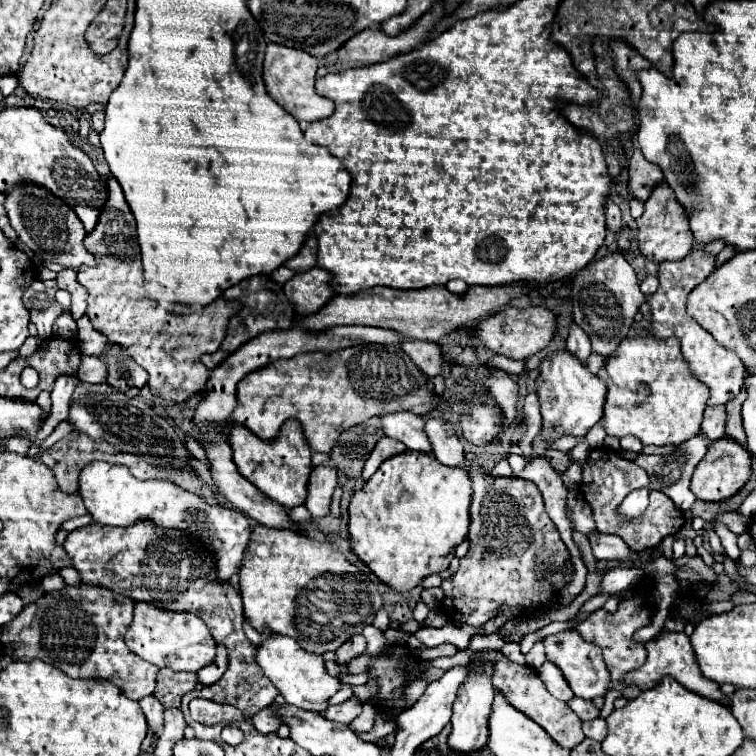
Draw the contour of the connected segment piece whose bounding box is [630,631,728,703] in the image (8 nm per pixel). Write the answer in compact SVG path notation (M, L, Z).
M676 631L658 633L652 641L646 643L646 651L648 651L646 663L640 669L630 673L632 675L632 683L638 685L642 691L654 687L664 675L672 675L686 689L690 689L694 693L700 693L700 695L704 695L708 699L716 699L720 703L728 703L728 697L722 695L720 685L714 683L714 681L706 681L706 677L702 677L702 673L698 673L698 665L694 661L694 651L690 649L690 639L688 639L688 635L684 631L680 631L680 633L676 633Z

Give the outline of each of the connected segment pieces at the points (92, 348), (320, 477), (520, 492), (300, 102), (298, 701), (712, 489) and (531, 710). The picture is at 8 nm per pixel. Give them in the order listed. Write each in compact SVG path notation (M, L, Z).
M82 317L82 321L78 321L78 347L80 347L80 351L96 353L100 357L106 343L108 343L106 335L102 335L100 331L94 329L90 317Z
M324 463L312 469L308 483L308 497L304 501L304 507L312 513L312 521L320 521L330 513L330 503L336 485L338 477L336 467L332 463Z
M480 463L470 465L472 481L472 507L470 507L470 549L460 559L456 575L442 581L444 601L440 611L454 623L472 627L484 625L496 617L500 605L526 605L534 611L542 601L548 601L554 591L538 581L538 569L546 565L550 549L564 549L556 525L544 511L540 489L518 477L496 477L484 471Z
M268 43L266 47L262 71L266 89L270 97L278 101L298 121L312 123L312 121L326 119L330 117L330 113L334 113L334 103L326 97L320 97L314 91L316 69L318 69L318 61L310 57L310 53L302 53L302 49L290 49L278 43Z
M264 629L264 633L260 635L262 635L262 645L256 647L256 663L262 667L266 677L276 685L276 689L280 689L286 703L298 709L322 713L326 709L326 701L342 687L340 679L328 675L324 669L324 659L320 655L304 651L296 639L272 633L268 629Z
M728 437L716 439L710 443L704 459L698 463L692 475L692 493L704 501L728 499L750 479L750 473L752 473L750 465L752 465L752 457L750 453L746 453L746 449L738 441L732 441Z
M498 655L496 657L496 673L494 673L494 689L500 689L502 693L506 693L508 701L520 709L522 713L526 713L532 721L536 721L544 731L548 731L548 735L564 749L572 749L576 747L582 739L584 733L580 729L582 721L578 719L578 715L568 707L568 703L558 701L542 683L542 679L528 667L528 665L518 665L512 663L510 659Z

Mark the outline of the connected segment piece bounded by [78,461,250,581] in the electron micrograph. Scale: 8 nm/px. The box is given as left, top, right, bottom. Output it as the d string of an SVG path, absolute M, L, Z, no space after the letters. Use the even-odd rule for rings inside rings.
M94 461L82 471L78 493L84 499L88 513L96 523L130 527L138 521L152 521L160 529L178 529L190 535L192 541L198 541L206 551L216 559L216 577L218 581L230 581L232 575L240 573L242 561L246 555L250 525L244 513L224 507L220 503L210 505L198 493L186 493L186 489L164 479L136 479L126 467Z

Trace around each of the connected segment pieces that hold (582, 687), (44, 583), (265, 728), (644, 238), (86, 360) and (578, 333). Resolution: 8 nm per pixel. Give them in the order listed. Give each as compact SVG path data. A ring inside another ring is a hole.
M562 631L556 635L548 635L544 639L544 645L546 645L546 659L562 671L564 679L568 681L576 697L596 699L604 697L610 691L610 671L604 665L602 649L598 649L598 645L582 641L582 637L576 631Z
M50 573L50 575L46 575L46 577L42 577L42 581L38 583L44 591L48 591L48 589L60 589L60 587L64 587L66 583L64 583L64 579L58 575L58 573Z
M266 707L266 709L262 709L260 713L256 713L256 717L252 717L252 723L254 723L254 727L256 727L260 733L278 731L278 727L282 725L278 713L274 713L272 707Z
M666 181L654 185L650 199L646 201L646 211L642 213L642 217L636 219L636 229L638 229L638 249L654 263L684 259L694 247L694 235L690 231L688 211L676 201L674 191Z
M82 355L82 365L78 369L78 377L88 383L106 381L106 365L94 355Z
M574 321L570 323L570 333L568 333L566 349L574 351L576 357L580 357L582 361L586 361L588 355L592 353L592 341L590 341L588 333L578 323L574 323Z

